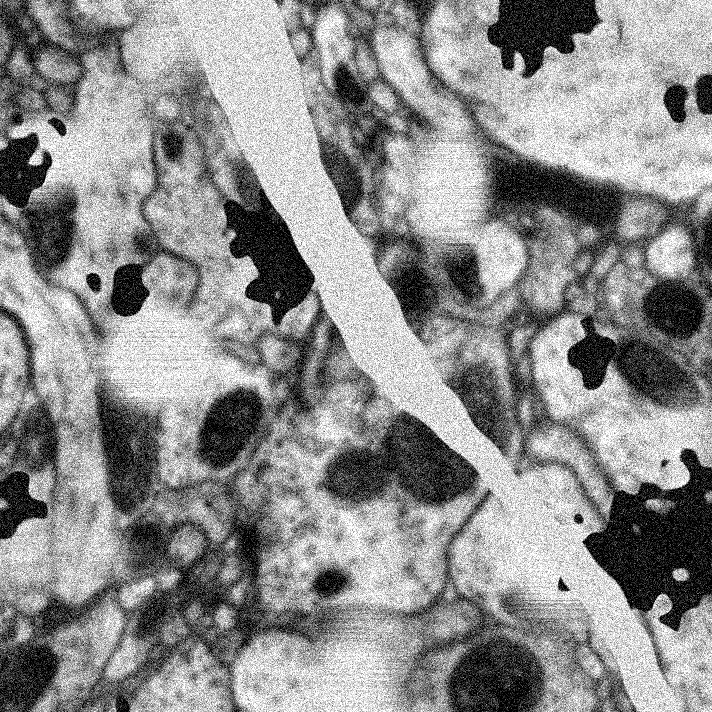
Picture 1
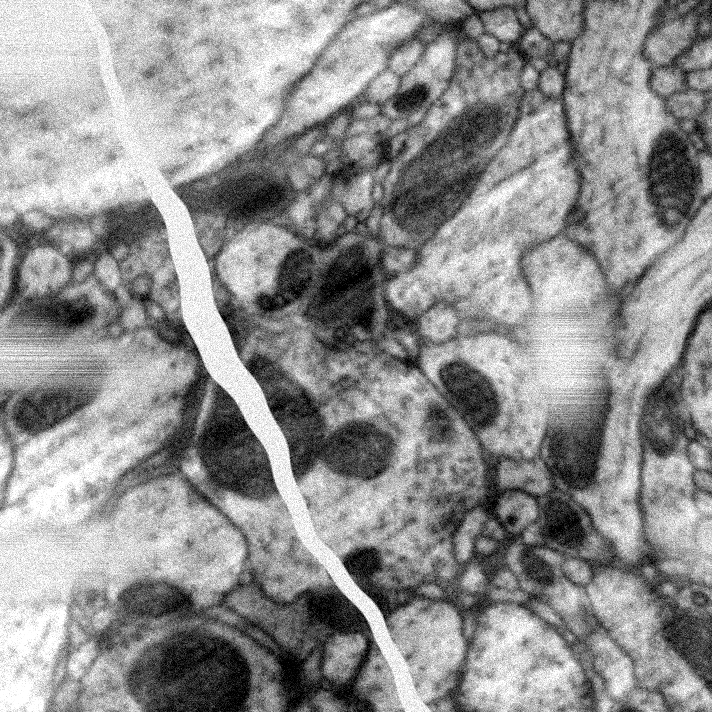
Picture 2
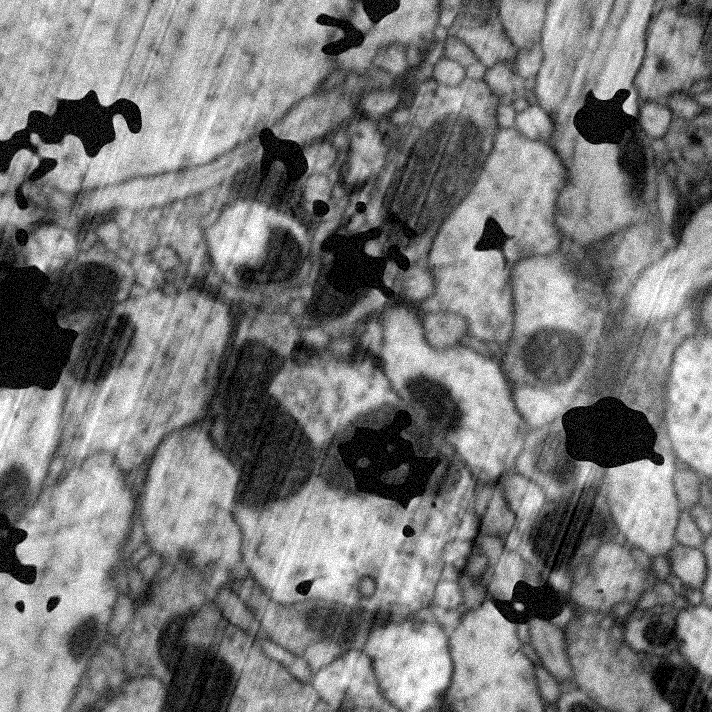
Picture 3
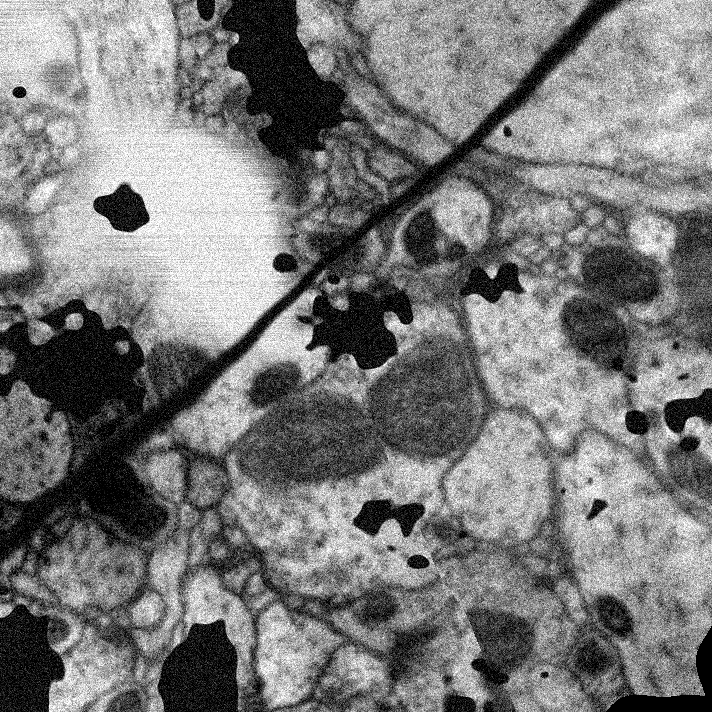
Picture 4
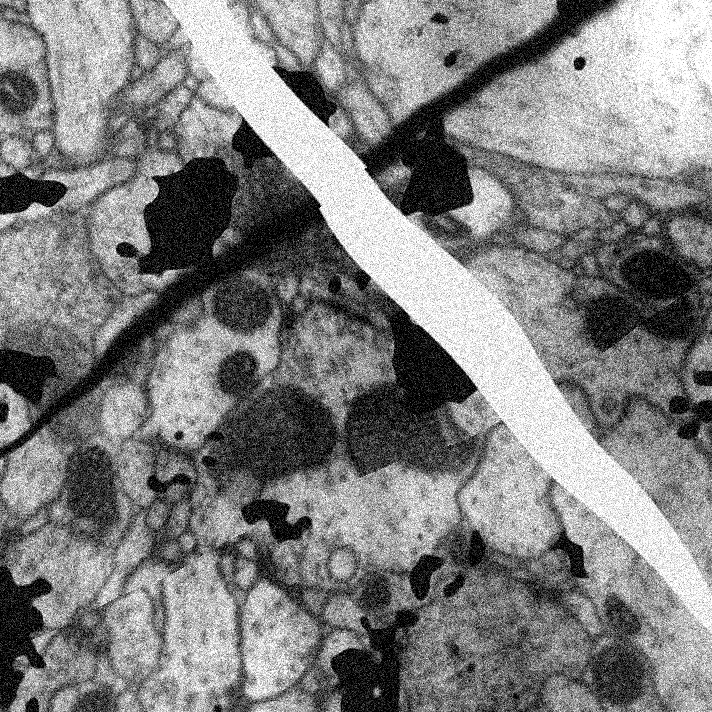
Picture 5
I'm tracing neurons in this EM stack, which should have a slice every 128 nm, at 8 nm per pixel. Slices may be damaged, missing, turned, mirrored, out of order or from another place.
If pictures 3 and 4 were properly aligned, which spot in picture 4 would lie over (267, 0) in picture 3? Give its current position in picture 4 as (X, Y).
(450, 8)

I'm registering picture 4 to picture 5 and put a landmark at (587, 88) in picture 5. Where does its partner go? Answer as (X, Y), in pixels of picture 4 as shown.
(576, 81)

